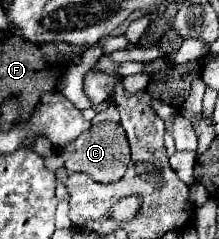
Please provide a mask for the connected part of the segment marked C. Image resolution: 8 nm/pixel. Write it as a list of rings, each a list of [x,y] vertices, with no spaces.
[[[98,122],[98,124],[92,124],[90,130],[86,130],[76,140],[62,146],[60,156],[64,158],[64,168],[70,174],[84,172],[92,176],[96,182],[110,184],[110,182],[118,182],[124,176],[130,162],[130,146],[128,146],[124,128],[118,122]]]

